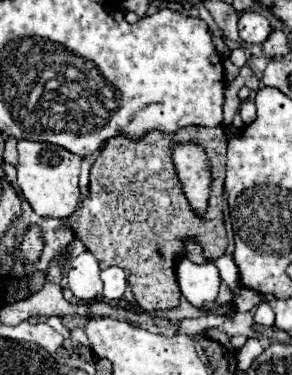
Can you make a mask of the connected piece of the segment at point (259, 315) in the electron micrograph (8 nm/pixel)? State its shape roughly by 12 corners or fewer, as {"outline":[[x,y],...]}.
{"outline":[[268,303],[256,309],[254,321],[262,327],[274,325],[274,311]]}

